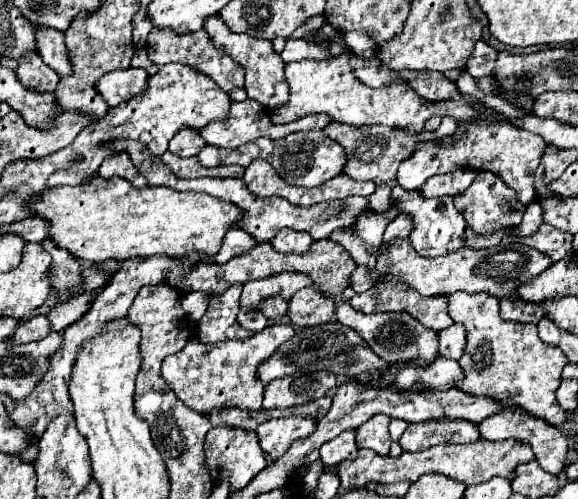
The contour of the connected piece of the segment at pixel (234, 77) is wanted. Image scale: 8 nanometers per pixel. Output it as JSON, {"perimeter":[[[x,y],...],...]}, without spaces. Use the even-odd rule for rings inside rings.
{"perimeter":[[[154,30],[148,34],[148,56],[154,64],[162,66],[164,62],[184,62],[190,68],[206,74],[208,78],[212,78],[224,92],[230,92],[232,88],[242,88],[244,86],[244,68],[240,64],[236,64],[232,58],[228,58],[228,54],[224,54],[222,50],[210,46],[210,38],[204,30],[180,36],[174,30]]]}

